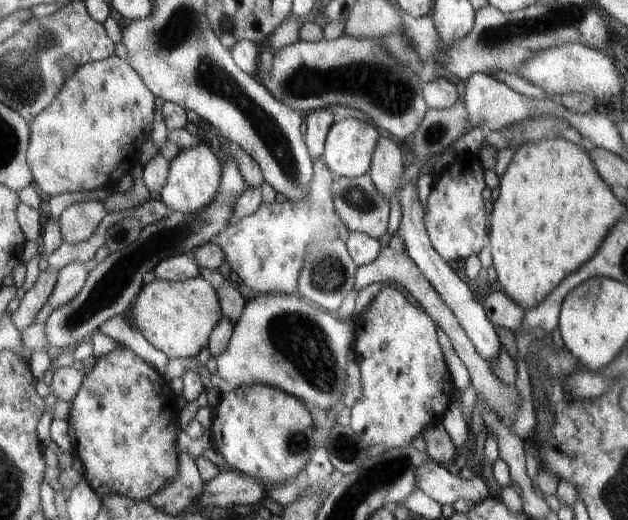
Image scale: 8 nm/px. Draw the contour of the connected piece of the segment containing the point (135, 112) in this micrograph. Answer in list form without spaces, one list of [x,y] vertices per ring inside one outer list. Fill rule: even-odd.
[[[112,56],[78,67],[60,90],[60,95],[30,124],[31,145],[27,151],[27,160],[35,182],[48,197],[116,189],[120,180],[132,173],[137,165],[144,166],[144,148],[152,144],[154,110],[155,94],[126,58]]]

